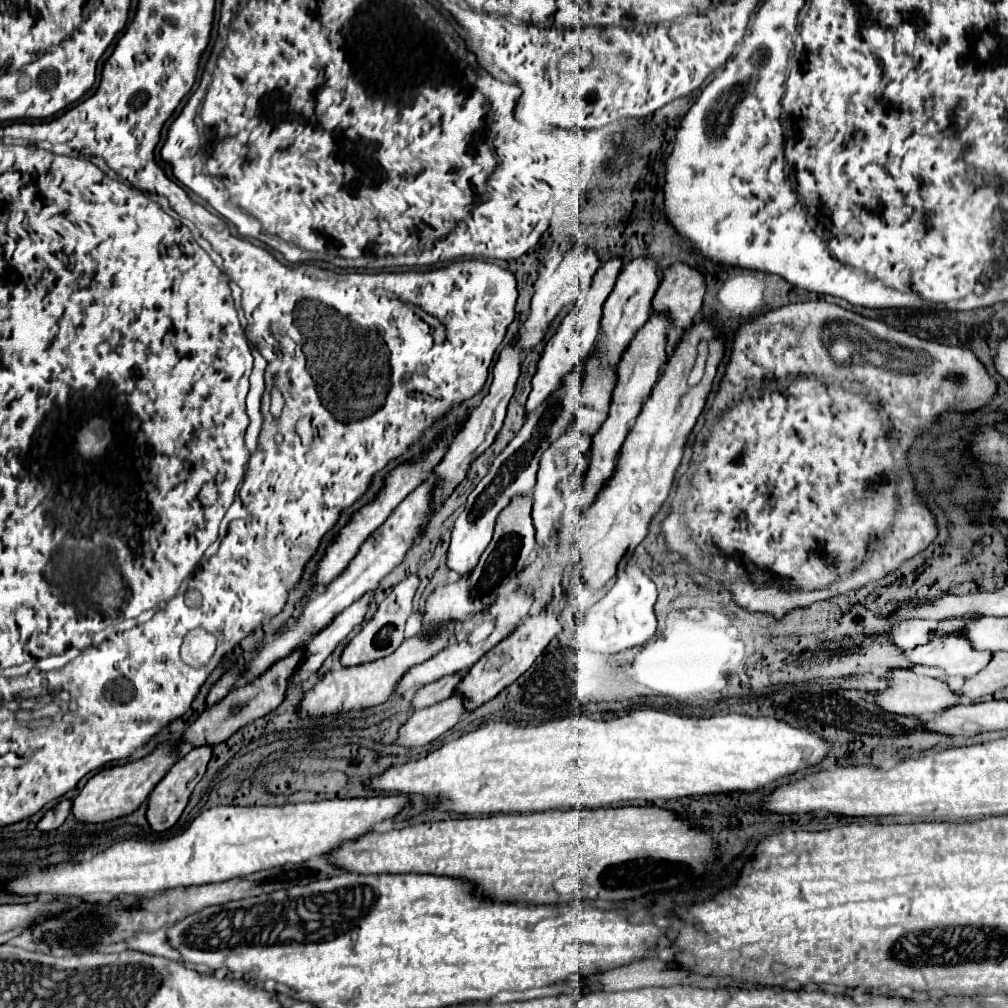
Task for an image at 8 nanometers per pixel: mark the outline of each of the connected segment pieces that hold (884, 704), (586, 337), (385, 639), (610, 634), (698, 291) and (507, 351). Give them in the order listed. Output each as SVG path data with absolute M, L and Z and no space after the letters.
M889 670L887 674L887 688L875 692L873 696L873 704L885 712L893 712L893 714L901 714L901 716L933 716L949 706L959 704L959 694L951 692L945 684L941 684L935 678L929 676L917 676L909 670Z
M609 258L607 262L603 262L603 266L597 270L595 278L593 278L593 284L591 284L591 290L587 294L587 300L583 306L575 306L575 310L571 310L559 324L557 332L551 336L551 340L545 344L545 350L541 354L541 360L537 364L537 372L531 380L531 394L529 394L529 400L525 404L525 418L527 414L531 414L541 402L545 402L545 398L549 398L555 390L561 388L563 384L563 378L575 370L575 366L585 360L595 342L597 342L597 336L599 336L599 322L601 322L601 308L605 304L605 300L609 298L615 282L617 282L617 276L621 272L621 258Z
M411 574L409 578L405 578L403 582L399 582L393 592L379 604L379 610L377 614L373 616L373 620L369 620L363 630L345 646L343 654L341 654L341 664L343 666L357 666L357 664L365 664L365 662L371 662L371 660L377 660L377 658L383 658L383 656L389 656L397 650L397 646L405 640L403 636L403 630L405 630L405 622L413 610L413 596L419 588L419 576L417 574Z
M627 566L623 572L619 572L617 582L607 592L607 596L601 598L585 616L581 634L587 644L587 650L599 654L617 654L649 642L657 630L657 620L653 612L655 600L657 588L653 580L645 576L637 566Z
M675 262L673 266L663 270L663 278L661 278L661 286L653 298L653 312L667 312L673 318L673 330L669 332L667 338L667 348L669 352L677 346L677 342L681 340L685 328L689 324L695 322L697 314L701 312L701 304L703 304L703 294L705 294L705 274L695 270L689 264L683 262Z
M511 340L511 342L501 350L499 360L497 360L497 364L493 366L493 382L491 382L491 386L489 386L487 396L485 396L483 402L469 414L469 418L467 418L463 430L455 436L453 444L449 446L449 452L445 454L445 458L441 460L441 464L439 464L439 466L435 468L435 472L433 472L435 476L443 478L443 480L439 480L439 482L445 482L445 486L437 486L437 490L435 490L435 498L437 498L439 504L441 504L441 502L455 490L455 486L467 476L467 470L469 470L471 462L473 462L479 454L483 454L483 452L493 444L493 440L497 438L497 434L499 434L499 430L501 430L501 426L503 426L503 418L505 418L507 404L509 404L509 400L511 400L511 396L513 396L513 392L515 392L515 384L517 384L517 378L519 378L521 362L523 362L523 350L521 350L517 344L513 344L513 340Z

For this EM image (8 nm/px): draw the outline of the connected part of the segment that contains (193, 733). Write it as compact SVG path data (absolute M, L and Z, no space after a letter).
M297 648L293 650L293 654L289 654L287 658L277 660L269 670L265 670L265 674L259 674L257 678L239 684L237 688L233 688L217 706L211 706L209 710L205 710L183 734L183 742L191 744L191 746L203 746L203 744L219 744L225 742L233 732L237 732L239 728L243 728L245 724L251 724L253 720L271 714L287 696L289 690L289 680L291 676L297 672L297 668L303 664L305 660L305 650Z

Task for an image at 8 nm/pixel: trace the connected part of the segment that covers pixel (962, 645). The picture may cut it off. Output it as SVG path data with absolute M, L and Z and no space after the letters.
M945 636L945 638L933 638L931 644L925 646L917 646L909 652L909 660L915 664L925 664L931 668L941 668L945 674L949 676L975 676L977 672L981 672L981 668L991 660L991 652L977 652L969 646L967 638L961 636Z

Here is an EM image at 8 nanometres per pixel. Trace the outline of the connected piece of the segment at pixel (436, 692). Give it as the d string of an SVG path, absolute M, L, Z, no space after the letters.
M451 674L449 678L441 678L437 682L431 682L431 684L423 686L413 698L413 708L417 710L417 708L433 706L433 704L449 698L455 692L455 688L461 680L463 680L463 674Z

